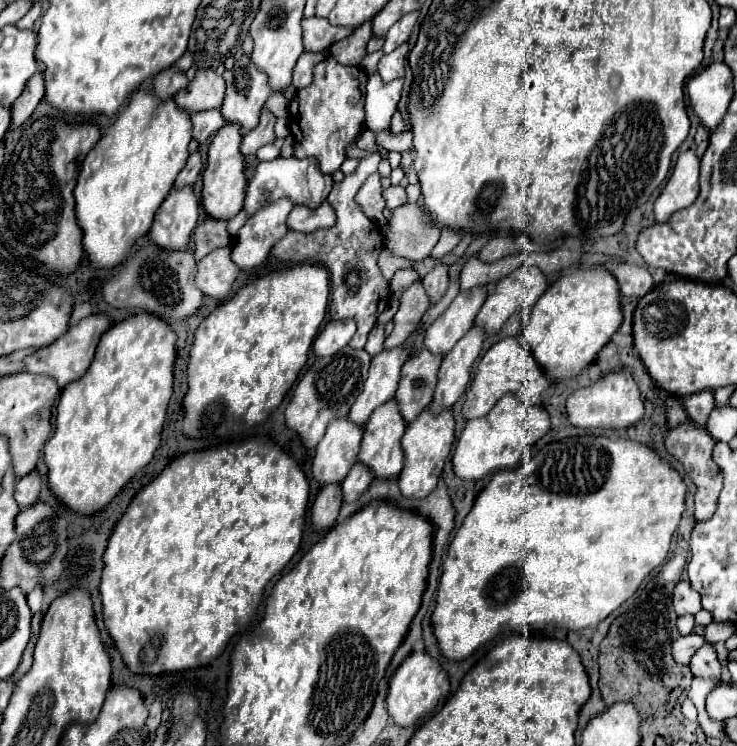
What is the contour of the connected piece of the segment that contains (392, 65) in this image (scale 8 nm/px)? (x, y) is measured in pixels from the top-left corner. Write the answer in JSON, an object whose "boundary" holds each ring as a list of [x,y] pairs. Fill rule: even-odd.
{"boundary":[[[400,45],[394,53],[388,53],[380,59],[378,63],[378,73],[380,77],[390,83],[394,79],[400,79],[404,77],[404,61],[406,61],[406,55],[408,55],[408,45]]]}

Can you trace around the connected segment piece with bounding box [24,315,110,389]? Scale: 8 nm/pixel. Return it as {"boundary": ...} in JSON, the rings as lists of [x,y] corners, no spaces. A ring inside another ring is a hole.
{"boundary":[[[90,315],[90,317],[82,319],[78,325],[70,327],[70,329],[68,329],[60,339],[56,339],[52,345],[42,347],[42,349],[38,349],[36,353],[28,355],[28,357],[24,359],[24,371],[28,371],[28,373],[38,373],[38,375],[48,375],[48,377],[56,379],[58,387],[62,389],[64,385],[68,385],[68,383],[80,379],[80,377],[88,371],[88,367],[90,367],[90,363],[92,363],[92,359],[94,359],[96,345],[98,345],[98,341],[100,341],[102,333],[104,333],[108,327],[110,327],[110,319],[108,319],[106,315]]]}

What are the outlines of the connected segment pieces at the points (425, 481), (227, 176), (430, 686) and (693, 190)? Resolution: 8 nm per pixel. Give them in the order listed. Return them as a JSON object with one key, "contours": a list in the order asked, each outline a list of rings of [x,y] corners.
{"contours":[[[[428,409],[422,411],[422,415],[406,427],[406,433],[402,437],[402,451],[404,451],[404,469],[398,477],[398,485],[404,497],[408,499],[422,499],[430,495],[440,479],[440,473],[444,469],[444,461],[448,459],[454,443],[454,419],[452,411],[444,411],[440,415],[430,415]]],[[[230,123],[224,125],[210,143],[208,165],[202,173],[202,181],[204,181],[204,185],[202,185],[202,207],[214,219],[228,221],[234,215],[238,215],[238,211],[242,209],[244,193],[246,193],[246,171],[244,171],[244,157],[238,149],[240,143],[242,143],[240,127],[230,125]]],[[[418,651],[410,653],[398,667],[388,687],[386,705],[388,705],[390,721],[398,727],[408,727],[416,723],[420,717],[426,717],[428,713],[432,713],[446,699],[448,691],[450,691],[450,681],[448,681],[448,675],[440,669],[438,661],[432,659],[428,653],[418,653]]],[[[692,149],[680,153],[672,177],[662,189],[660,197],[654,201],[654,219],[666,221],[674,211],[690,207],[698,197],[698,175],[700,175],[700,159]]]]}

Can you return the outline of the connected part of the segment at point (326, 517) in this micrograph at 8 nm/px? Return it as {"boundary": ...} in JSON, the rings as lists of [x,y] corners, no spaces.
{"boundary":[[[330,485],[322,487],[318,493],[312,509],[310,509],[310,519],[312,519],[312,529],[314,531],[326,531],[332,529],[338,517],[342,505],[342,491],[340,485]]]}

